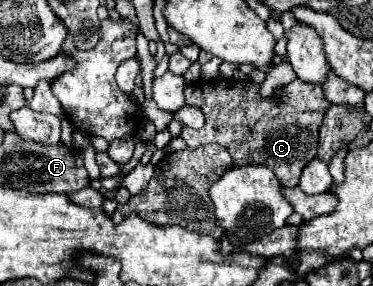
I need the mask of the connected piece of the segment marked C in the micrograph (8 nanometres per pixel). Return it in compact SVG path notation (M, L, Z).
M221 77L213 81L197 81L185 87L185 101L187 105L199 107L205 115L205 125L201 129L183 125L181 137L187 147L197 149L199 145L219 143L229 151L235 167L265 165L273 169L285 187L295 187L303 167L315 157L319 127L331 105L319 85L305 85L299 79L283 85L279 93L271 97L263 97L259 85L253 81Z

